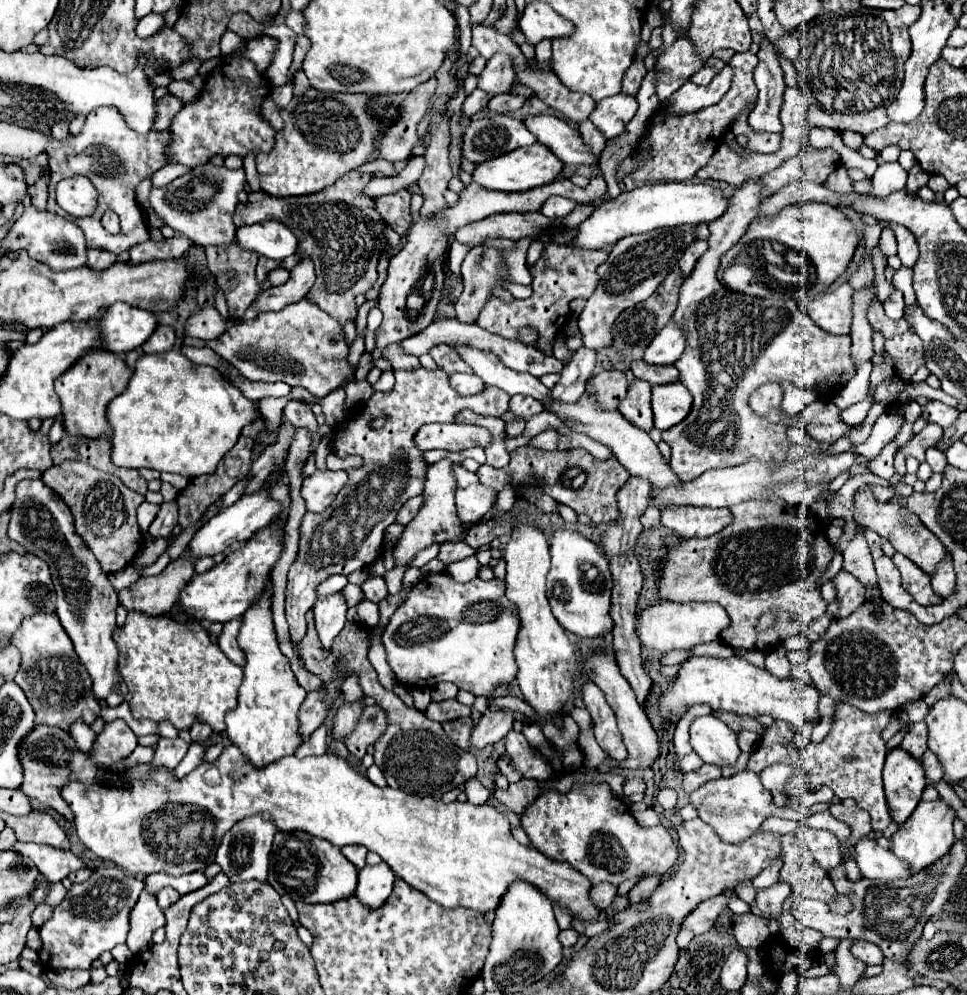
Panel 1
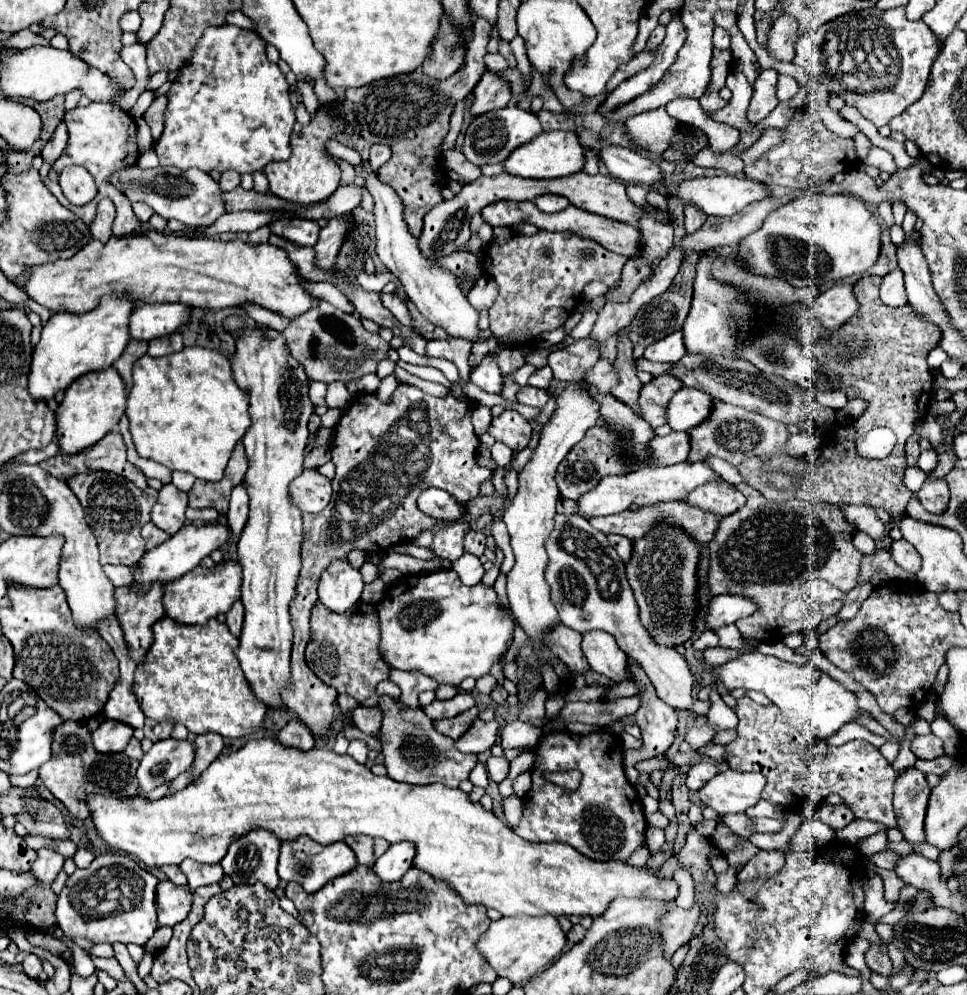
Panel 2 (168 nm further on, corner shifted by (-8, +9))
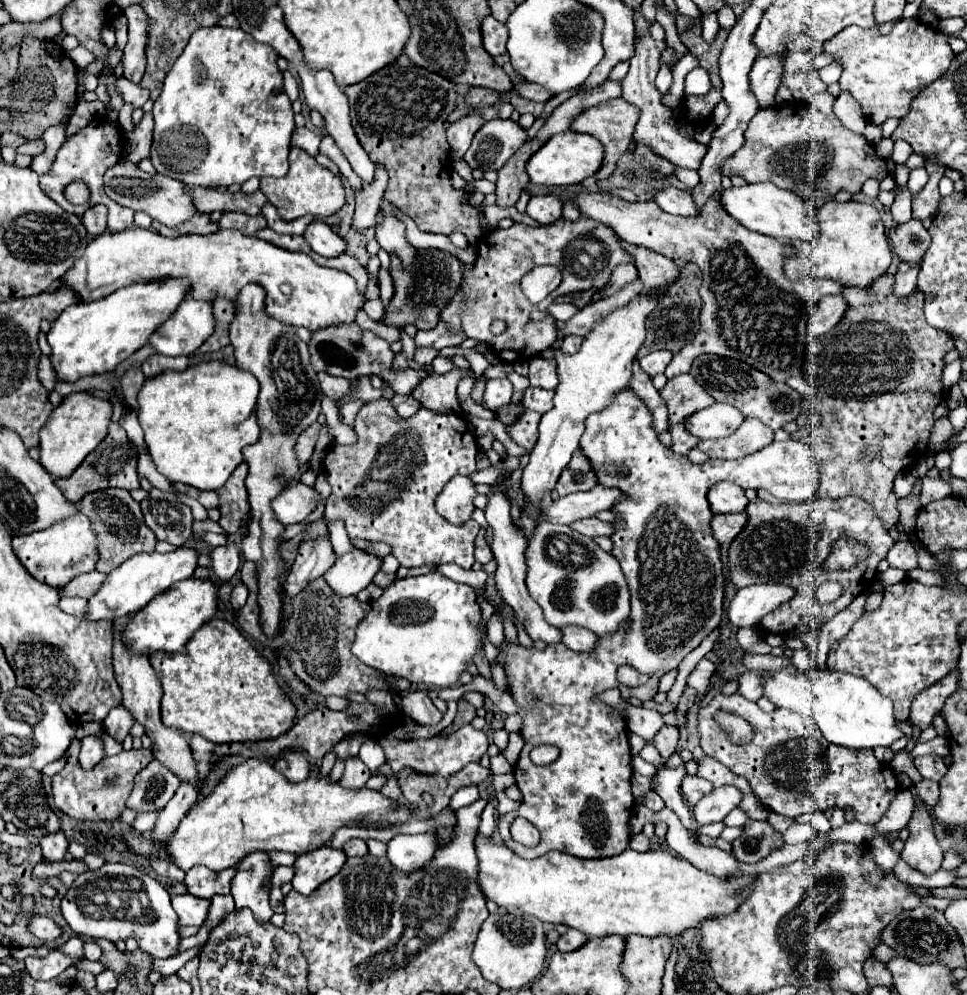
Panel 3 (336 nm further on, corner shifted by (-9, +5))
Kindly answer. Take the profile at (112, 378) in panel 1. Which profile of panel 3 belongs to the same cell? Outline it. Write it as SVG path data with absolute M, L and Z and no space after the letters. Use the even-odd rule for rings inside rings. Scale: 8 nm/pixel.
M72 393L52 411L50 421L42 427L40 433L40 463L54 477L70 477L84 457L98 447L98 443L108 433L108 423L112 415L112 405L90 397L88 393Z

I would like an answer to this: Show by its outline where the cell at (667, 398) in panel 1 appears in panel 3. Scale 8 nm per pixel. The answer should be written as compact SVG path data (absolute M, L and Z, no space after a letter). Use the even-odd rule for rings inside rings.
M714 403L686 419L686 429L700 439L718 439L734 433L746 417L734 405Z

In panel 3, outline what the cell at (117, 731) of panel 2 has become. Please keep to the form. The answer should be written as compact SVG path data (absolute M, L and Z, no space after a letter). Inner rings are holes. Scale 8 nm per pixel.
M84 737L78 753L78 763L82 765L82 769L92 769L94 765L100 763L102 757L104 757L104 751L102 751L100 737Z

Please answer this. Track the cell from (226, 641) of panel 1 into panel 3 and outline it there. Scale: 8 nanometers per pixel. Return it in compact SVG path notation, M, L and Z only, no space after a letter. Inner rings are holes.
M238 583L234 589L232 589L232 605L234 605L234 609L240 609L240 607L244 607L244 603L246 603L246 599L248 599L248 589L246 589L246 585L244 583Z

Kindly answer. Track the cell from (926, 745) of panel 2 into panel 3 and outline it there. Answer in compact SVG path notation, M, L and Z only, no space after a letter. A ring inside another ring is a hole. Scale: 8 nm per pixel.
M926 755L926 757L918 757L914 759L914 767L920 771L922 779L930 779L930 781L940 781L946 773L946 763L944 759L936 757L936 755Z

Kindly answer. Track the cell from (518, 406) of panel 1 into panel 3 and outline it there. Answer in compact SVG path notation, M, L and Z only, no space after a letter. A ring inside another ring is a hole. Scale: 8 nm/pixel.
M528 387L526 397L524 397L524 407L532 409L532 411L538 411L538 413L546 413L546 411L550 411L552 397L554 397L554 391Z

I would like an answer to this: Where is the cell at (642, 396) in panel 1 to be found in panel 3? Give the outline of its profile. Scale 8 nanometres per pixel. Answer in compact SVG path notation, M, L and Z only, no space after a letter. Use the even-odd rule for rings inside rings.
M690 373L668 379L668 383L660 391L660 395L668 405L670 425L676 425L676 423L684 421L686 417L690 417L692 413L696 413L698 409L706 409L712 403L716 403L714 397L710 397L706 393L706 389L702 389Z

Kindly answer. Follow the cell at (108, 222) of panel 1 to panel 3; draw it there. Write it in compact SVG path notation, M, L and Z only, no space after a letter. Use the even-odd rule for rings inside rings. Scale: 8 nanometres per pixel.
M94 205L90 209L86 209L86 213L82 215L82 225L86 227L86 231L96 237L102 235L106 229L106 207L104 205Z

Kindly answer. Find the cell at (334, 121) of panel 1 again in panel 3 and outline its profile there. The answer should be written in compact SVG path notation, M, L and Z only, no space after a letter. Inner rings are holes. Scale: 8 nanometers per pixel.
M291 147L289 153L290 171L276 179L276 177L262 177L260 179L260 189L266 193L268 201L276 207L278 215L282 221L294 221L302 215L312 215L312 217L330 217L338 213L344 205L344 187L338 175L330 173L322 165L318 165L306 151L298 147Z

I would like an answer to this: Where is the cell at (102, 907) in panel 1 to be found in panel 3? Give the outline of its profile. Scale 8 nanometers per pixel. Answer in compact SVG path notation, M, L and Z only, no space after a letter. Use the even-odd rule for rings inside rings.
M106 863L102 869L78 875L62 899L62 915L78 935L104 937L108 941L136 937L140 949L158 959L178 955L178 915L172 909L170 893L150 875L124 863ZM130 887L130 889L118 889Z

